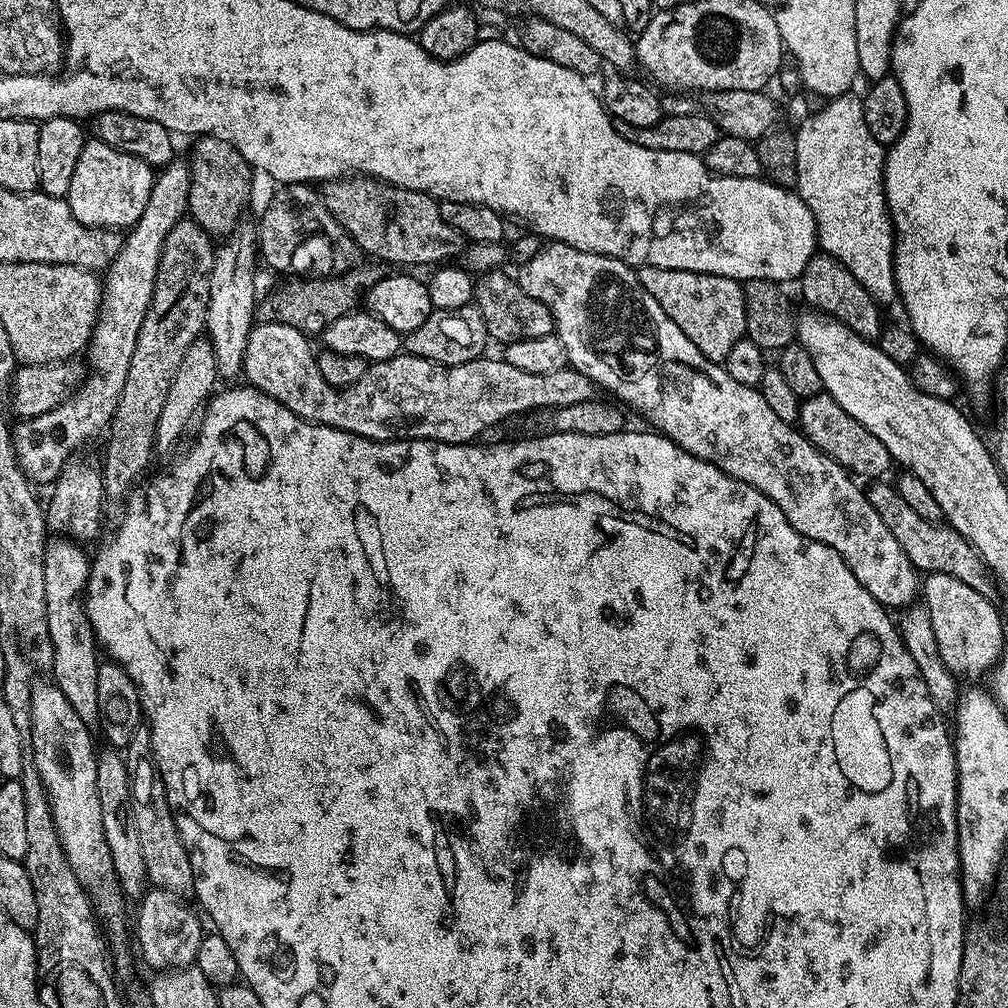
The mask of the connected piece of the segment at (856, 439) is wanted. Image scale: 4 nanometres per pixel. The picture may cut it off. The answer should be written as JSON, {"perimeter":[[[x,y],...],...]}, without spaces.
{"perimeter":[[[821,394],[807,397],[800,405],[798,427],[815,448],[822,449],[827,456],[834,458],[857,477],[884,478],[887,477],[884,475],[888,467],[893,467],[894,461],[886,446],[882,446],[882,442],[878,442],[878,438],[874,438],[874,434],[870,434],[862,422],[854,422],[854,418],[850,418],[850,414],[846,414],[846,410],[842,410],[832,396]]]}

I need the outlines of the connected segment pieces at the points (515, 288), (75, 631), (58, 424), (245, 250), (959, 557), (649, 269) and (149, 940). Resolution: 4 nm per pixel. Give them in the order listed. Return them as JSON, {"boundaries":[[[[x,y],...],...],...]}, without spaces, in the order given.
{"boundaries":[[[[499,270],[485,272],[475,281],[474,304],[480,309],[481,316],[486,322],[486,330],[497,345],[503,346],[510,342],[522,342],[526,338],[542,338],[553,335],[556,323],[552,311],[538,298],[530,298],[526,290],[522,290],[519,279],[512,280],[507,271]]],[[[67,538],[61,539],[60,544],[55,542],[49,543],[44,550],[44,585],[46,586],[46,622],[50,626],[50,642],[54,646],[54,658],[52,659],[52,667],[50,669],[51,679],[62,690],[62,694],[66,694],[66,698],[70,702],[70,706],[74,706],[74,714],[78,714],[78,718],[82,718],[82,722],[88,727],[89,732],[96,734],[100,732],[100,715],[98,714],[98,670],[102,663],[101,657],[96,657],[98,653],[98,645],[96,636],[92,633],[92,624],[88,621],[88,611],[84,609],[84,594],[88,591],[88,570],[90,567],[89,553],[84,553],[79,543]]],[[[173,158],[165,168],[155,173],[150,202],[146,202],[146,210],[142,210],[142,218],[133,224],[130,231],[123,237],[123,244],[113,258],[112,264],[106,269],[102,280],[102,295],[100,298],[100,316],[92,331],[92,339],[86,349],[88,364],[92,367],[92,376],[85,375],[82,383],[68,399],[63,400],[54,410],[46,414],[38,414],[33,420],[21,419],[20,425],[14,428],[14,443],[16,445],[16,459],[20,461],[20,468],[27,474],[33,485],[51,485],[60,477],[60,471],[67,466],[68,461],[77,455],[76,452],[87,440],[103,433],[111,425],[112,415],[122,394],[122,386],[126,386],[126,370],[130,370],[130,358],[134,358],[134,346],[138,342],[138,330],[142,330],[142,322],[146,318],[146,310],[154,294],[154,282],[158,274],[160,259],[164,253],[164,243],[174,230],[179,220],[185,219],[188,212],[188,195],[192,170],[187,159]]],[[[239,227],[235,234],[229,235],[217,247],[213,255],[211,280],[210,280],[210,302],[207,308],[207,322],[205,329],[212,349],[215,352],[216,374],[224,382],[234,382],[239,375],[243,375],[244,358],[247,355],[248,336],[254,327],[258,298],[256,296],[256,260],[258,264],[258,236],[252,229]]],[[[888,482],[873,483],[876,485],[872,489],[870,487],[867,489],[867,498],[874,506],[874,510],[878,510],[878,518],[882,518],[882,522],[886,522],[890,534],[894,534],[894,538],[898,538],[902,550],[906,550],[913,566],[924,574],[933,572],[950,574],[954,578],[958,578],[958,582],[966,582],[966,586],[978,590],[978,594],[989,598],[995,597],[995,592],[998,592],[997,581],[988,571],[988,565],[984,563],[984,559],[977,554],[975,546],[966,538],[962,538],[962,534],[958,534],[958,530],[949,528],[947,523],[935,524],[922,518],[906,503],[906,498],[902,498],[902,494],[898,494],[896,487],[891,483],[884,483]]],[[[646,266],[639,269],[640,281],[654,302],[666,310],[666,314],[702,350],[708,360],[722,362],[734,350],[734,344],[745,339],[746,326],[746,298],[744,284],[738,280],[731,280],[725,276],[714,274],[698,274],[690,270],[666,270],[658,266]]],[[[161,888],[145,891],[139,901],[136,924],[134,920],[134,942],[136,940],[140,946],[141,958],[150,967],[156,968],[152,970],[175,970],[196,963],[198,946],[202,946],[206,928],[200,925],[200,920],[196,917],[197,909],[184,903],[188,902]]]]}

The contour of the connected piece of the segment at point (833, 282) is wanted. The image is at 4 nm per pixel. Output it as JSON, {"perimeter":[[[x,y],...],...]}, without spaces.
{"perimeter":[[[827,254],[810,256],[806,270],[800,275],[798,287],[804,295],[805,302],[815,311],[841,320],[846,327],[854,330],[854,334],[858,334],[864,340],[879,341],[882,331],[881,305],[877,304],[876,299],[866,290],[866,286],[862,286],[862,282],[858,282],[858,278],[838,258]]]}

